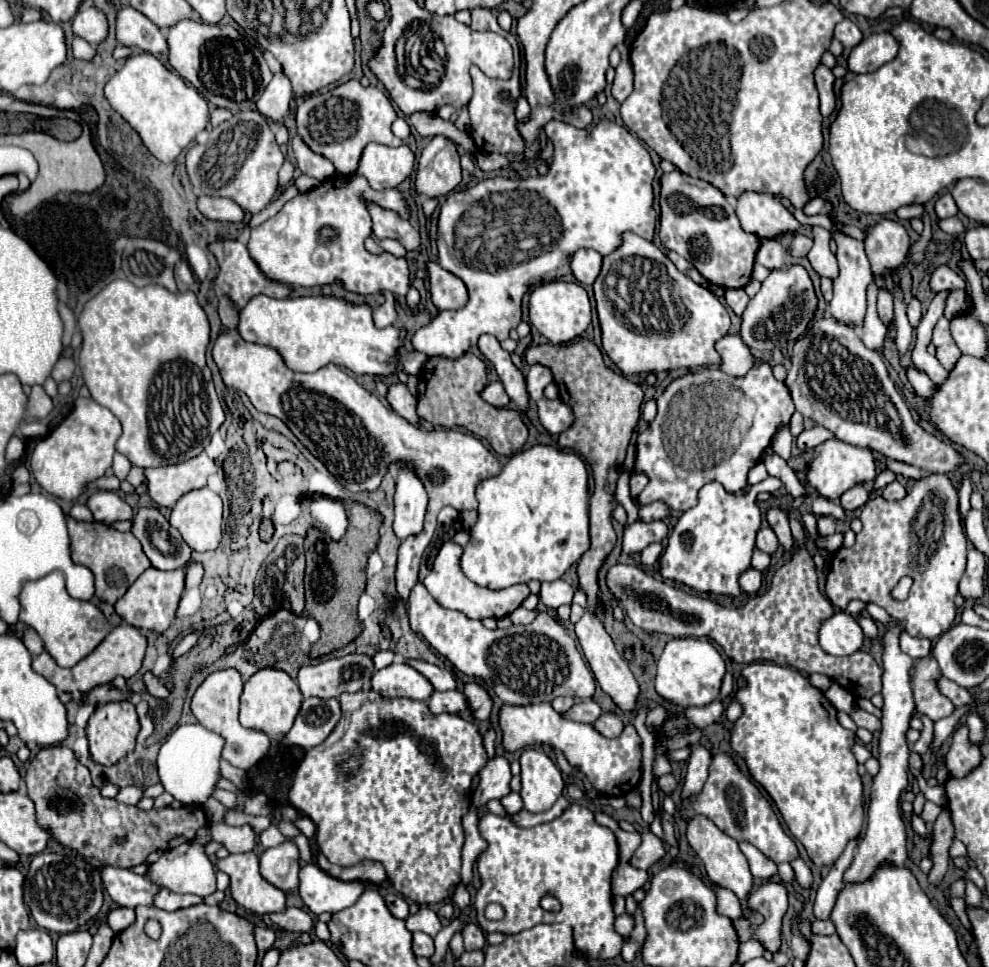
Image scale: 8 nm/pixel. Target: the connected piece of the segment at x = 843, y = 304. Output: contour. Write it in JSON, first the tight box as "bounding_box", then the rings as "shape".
{"bounding_box":[830,231,872,325],"shape":[[[834,231],[832,239],[838,245],[836,259],[840,265],[840,273],[832,285],[834,297],[830,301],[830,315],[846,325],[850,325],[850,323],[860,325],[864,321],[864,313],[866,313],[866,291],[868,291],[868,285],[872,283],[872,269],[870,269],[868,257],[864,253],[864,243],[858,239],[852,239],[850,235],[846,235],[842,231]]]}

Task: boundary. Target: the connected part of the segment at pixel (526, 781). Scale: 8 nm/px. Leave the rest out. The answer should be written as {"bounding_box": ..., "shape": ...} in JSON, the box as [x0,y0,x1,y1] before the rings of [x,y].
{"bounding_box":[520,749,564,813],"shape":[[[526,749],[520,755],[520,767],[520,797],[524,801],[524,809],[530,813],[548,811],[564,789],[564,779],[558,767],[540,749]]]}

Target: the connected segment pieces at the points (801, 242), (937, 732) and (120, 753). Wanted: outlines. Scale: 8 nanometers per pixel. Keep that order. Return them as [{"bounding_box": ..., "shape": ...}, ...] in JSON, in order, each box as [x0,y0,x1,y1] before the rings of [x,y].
[{"bounding_box":[788,233,814,257],"shape":[[[798,233],[798,235],[794,235],[792,241],[788,243],[788,253],[790,253],[792,257],[806,257],[808,251],[812,249],[812,243],[814,243],[814,241],[812,241],[808,235]]]},{"bounding_box":[934,705,970,753],"shape":[[[968,705],[956,708],[952,715],[934,723],[934,753],[939,752],[943,742],[954,732],[961,717],[970,709]]]},{"bounding_box":[86,701,138,765],"shape":[[[130,701],[96,707],[86,727],[92,759],[100,765],[114,765],[134,751],[138,729],[138,715]]]}]

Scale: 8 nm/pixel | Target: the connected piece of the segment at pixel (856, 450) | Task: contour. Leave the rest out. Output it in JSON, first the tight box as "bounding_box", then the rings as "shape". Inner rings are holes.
{"bounding_box":[806,439,876,501],"shape":[[[830,439],[830,441],[820,443],[814,449],[814,455],[816,457],[812,459],[812,463],[808,465],[808,471],[806,471],[806,481],[822,497],[826,497],[830,501],[836,501],[852,485],[858,485],[858,483],[870,485],[874,481],[874,477],[876,477],[876,459],[874,459],[870,449],[860,449],[860,447],[842,443],[838,439]]]}

